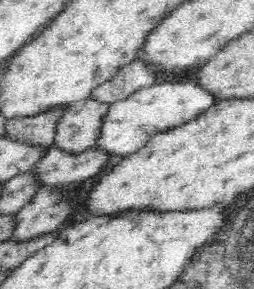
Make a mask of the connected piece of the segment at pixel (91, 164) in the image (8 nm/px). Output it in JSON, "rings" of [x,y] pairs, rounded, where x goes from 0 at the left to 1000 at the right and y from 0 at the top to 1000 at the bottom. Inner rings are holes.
{"rings":[[[398,498],[315,526],[268,526],[220,502],[142,571],[165,640],[295,640],[386,606],[441,550],[445,526]]]}

